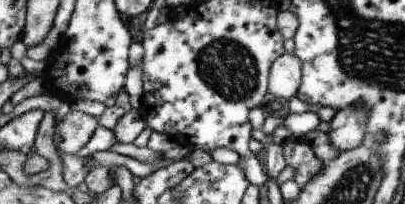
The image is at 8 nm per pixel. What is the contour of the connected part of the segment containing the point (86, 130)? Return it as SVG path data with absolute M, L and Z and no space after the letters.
M80 111L70 113L55 124L53 141L56 148L63 148L65 154L77 155L81 148L93 138L99 126L98 117Z

